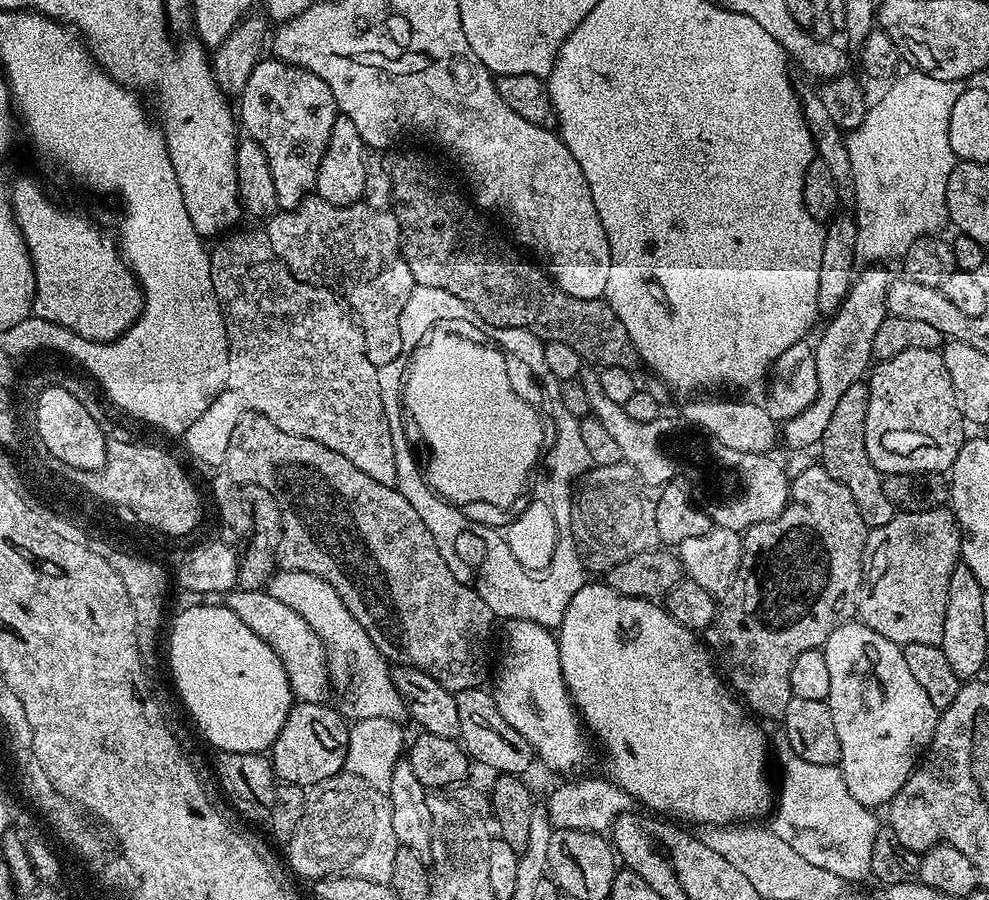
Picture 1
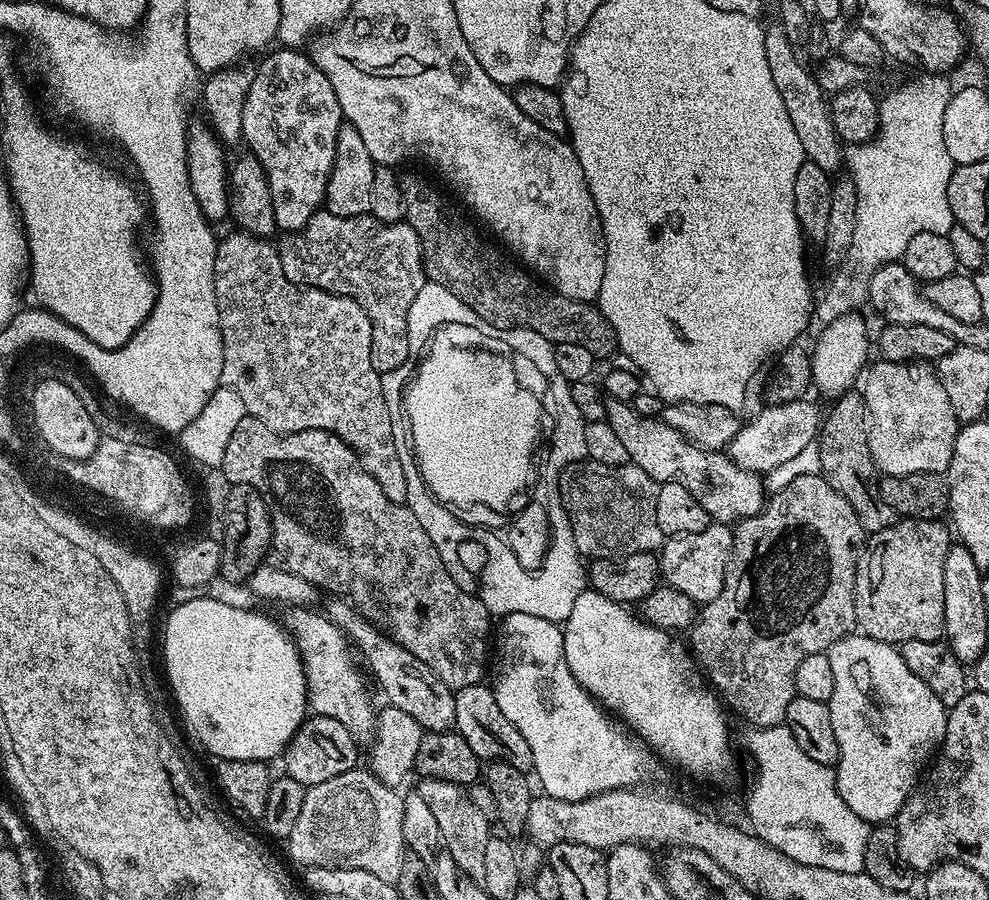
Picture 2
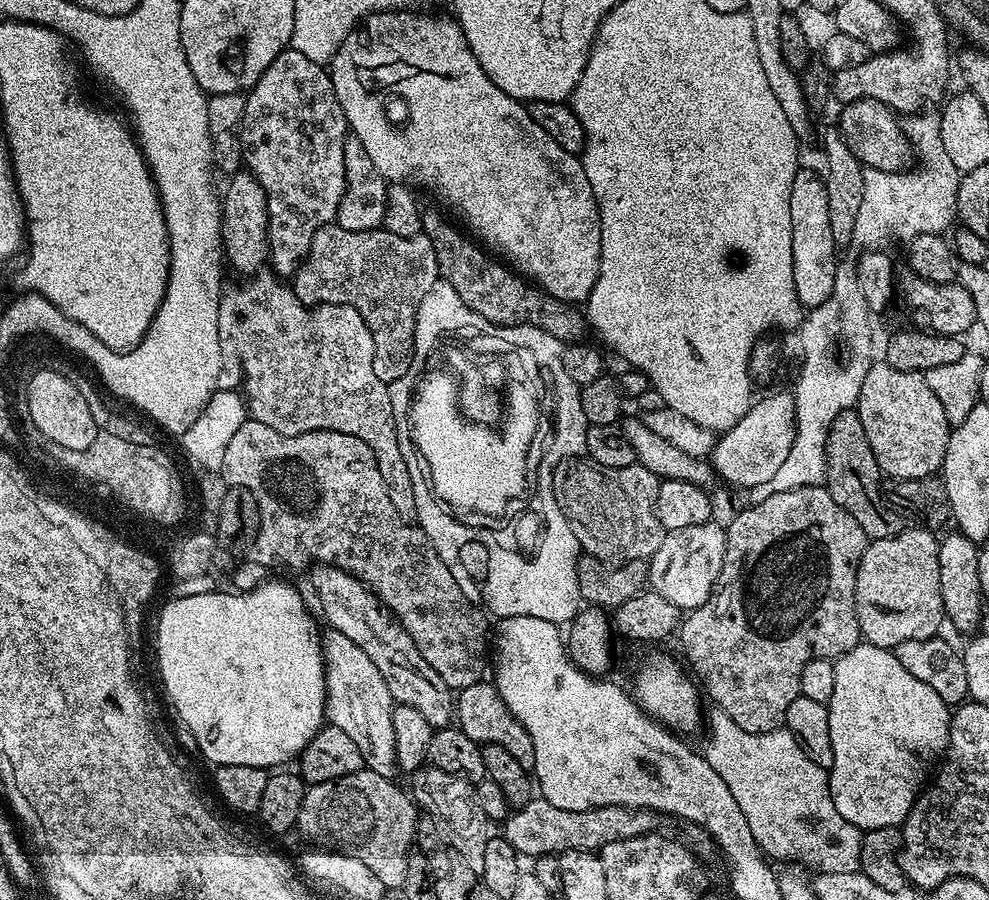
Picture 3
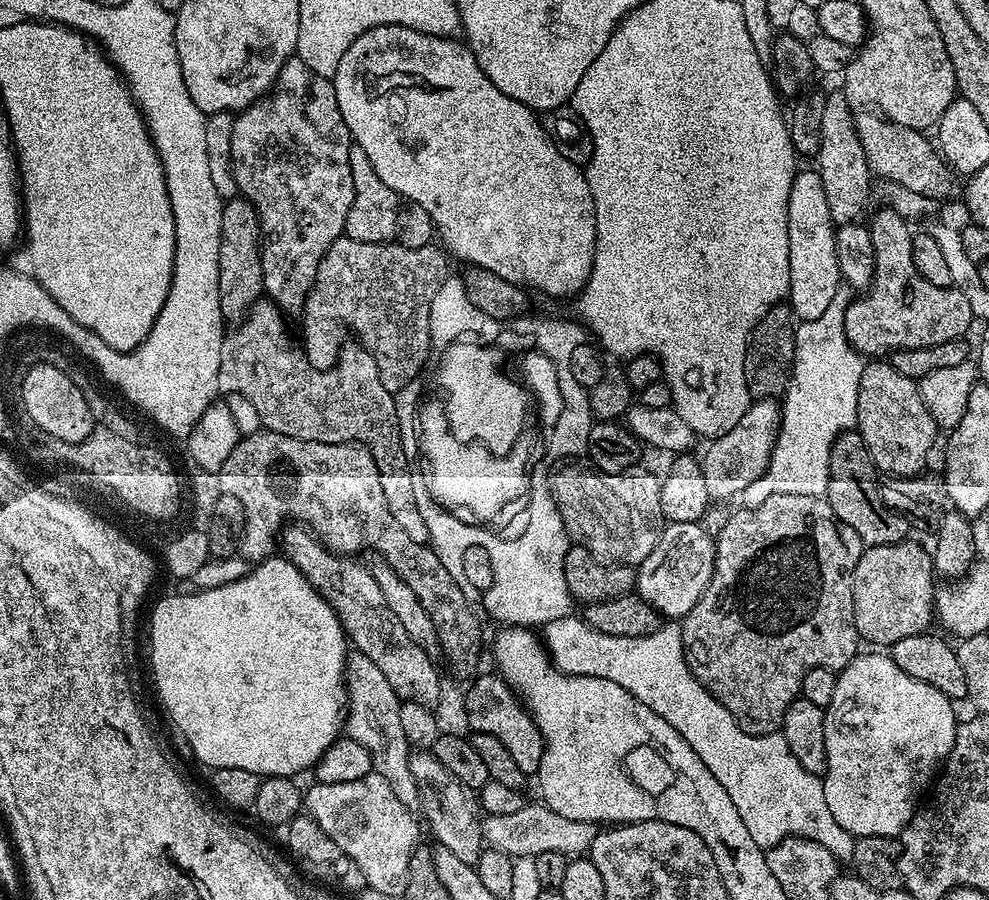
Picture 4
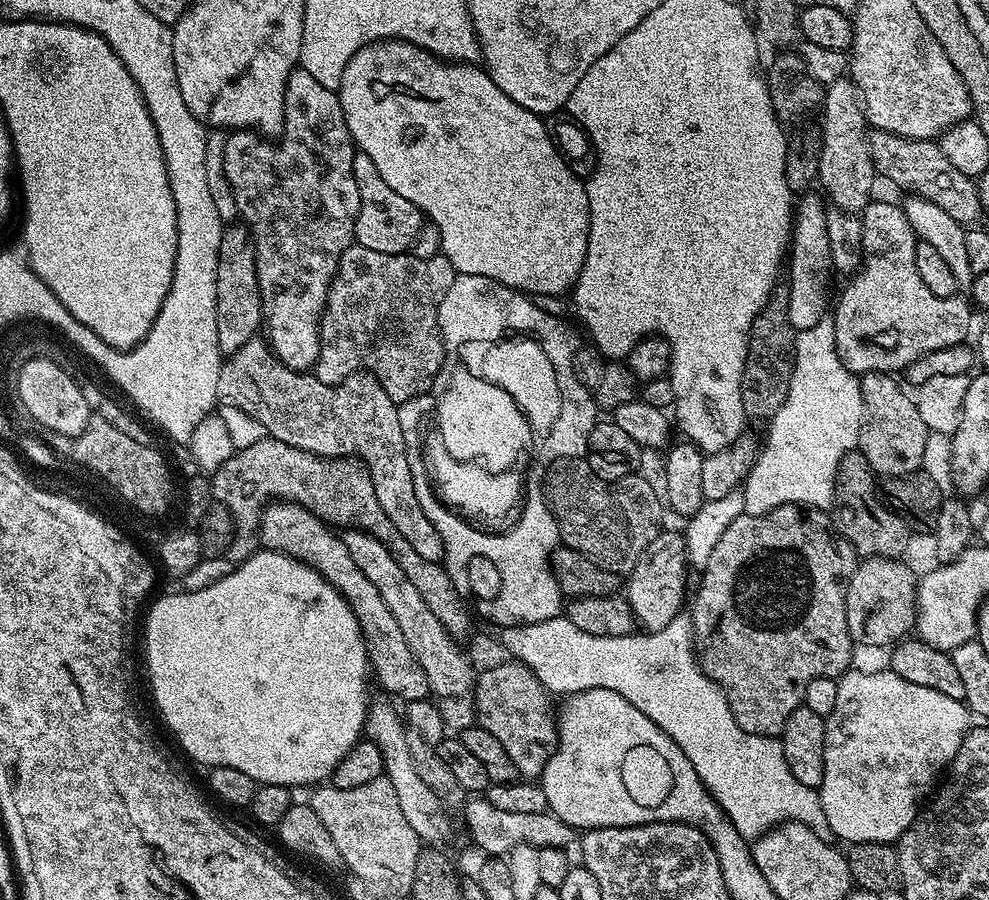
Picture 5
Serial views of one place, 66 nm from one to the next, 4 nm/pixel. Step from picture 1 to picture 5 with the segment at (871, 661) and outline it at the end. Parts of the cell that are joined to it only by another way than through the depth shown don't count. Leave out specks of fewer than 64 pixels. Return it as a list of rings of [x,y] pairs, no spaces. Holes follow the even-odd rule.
[[[849,670],[839,677],[836,680],[838,699],[834,705],[834,710],[830,710],[830,714],[824,722],[826,742],[824,743],[824,777],[818,789],[820,801],[822,802],[822,810],[826,814],[828,832],[831,835],[836,835],[837,841],[848,840],[849,845],[856,843],[892,844],[899,841],[900,835],[916,821],[926,797],[933,791],[932,783],[935,782],[936,775],[940,771],[941,775],[951,765],[952,759],[958,754],[958,746],[962,746],[964,735],[970,730],[970,723],[968,724],[970,713],[963,700],[955,700],[947,694],[938,694],[938,690],[930,690],[927,686],[914,686],[914,682],[906,682],[906,678],[898,678],[898,674],[894,674],[891,670],[883,671],[855,672],[855,670]]]

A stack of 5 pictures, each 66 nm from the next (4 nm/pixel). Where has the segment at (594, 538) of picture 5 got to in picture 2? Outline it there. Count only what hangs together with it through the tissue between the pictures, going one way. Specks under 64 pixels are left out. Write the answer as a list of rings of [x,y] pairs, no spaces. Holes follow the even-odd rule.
[[[593,460],[571,464],[559,473],[558,487],[581,557],[615,562],[630,554],[656,552],[664,544],[656,509],[660,484],[636,464],[602,466]]]

